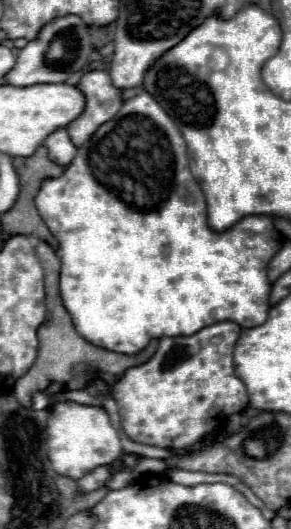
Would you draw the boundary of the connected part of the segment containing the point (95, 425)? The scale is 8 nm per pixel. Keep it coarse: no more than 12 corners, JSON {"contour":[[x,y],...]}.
{"contour":[[50,406],[48,460],[78,480],[122,454],[102,406]]}

